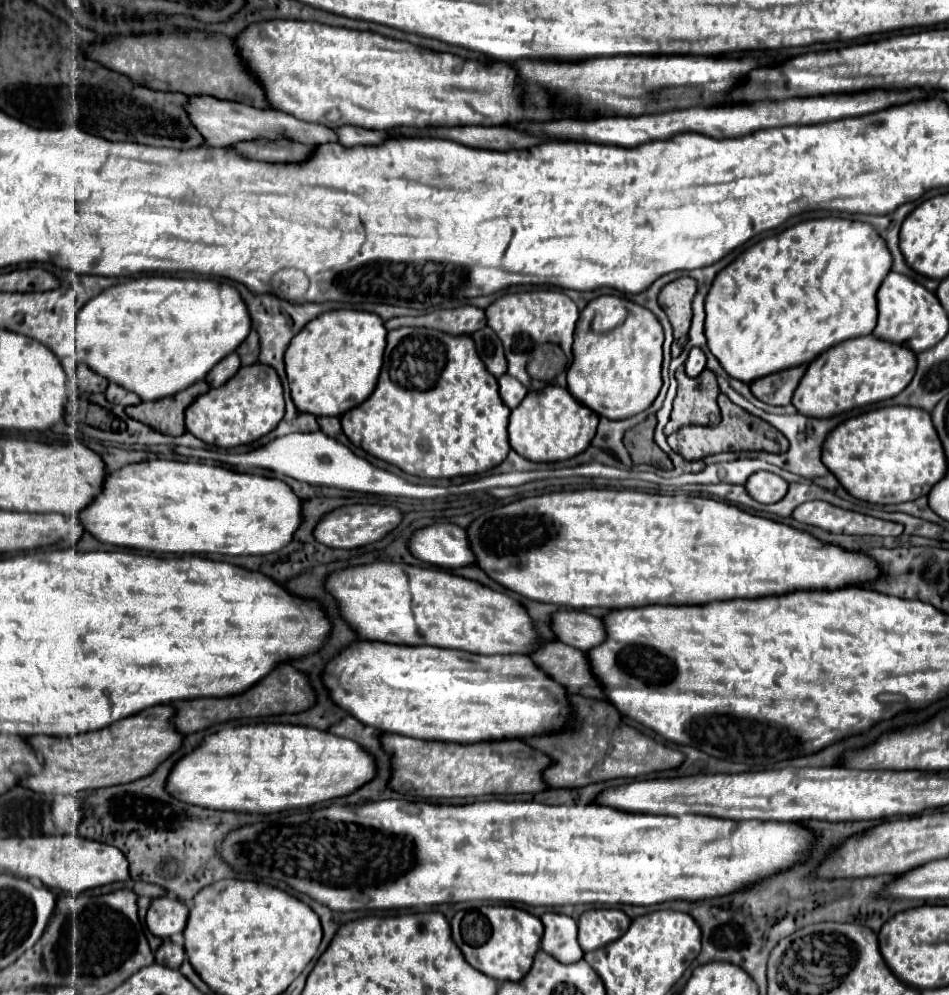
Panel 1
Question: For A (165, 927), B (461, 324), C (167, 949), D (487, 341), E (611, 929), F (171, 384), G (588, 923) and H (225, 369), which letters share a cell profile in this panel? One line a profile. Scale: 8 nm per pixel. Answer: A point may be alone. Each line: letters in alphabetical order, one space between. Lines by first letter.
A
B
C
D
E G
F
H

